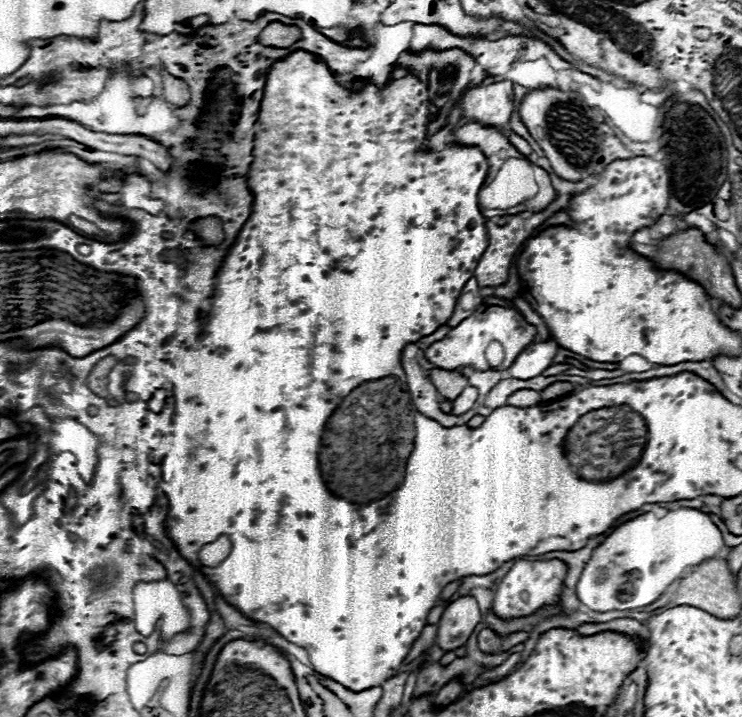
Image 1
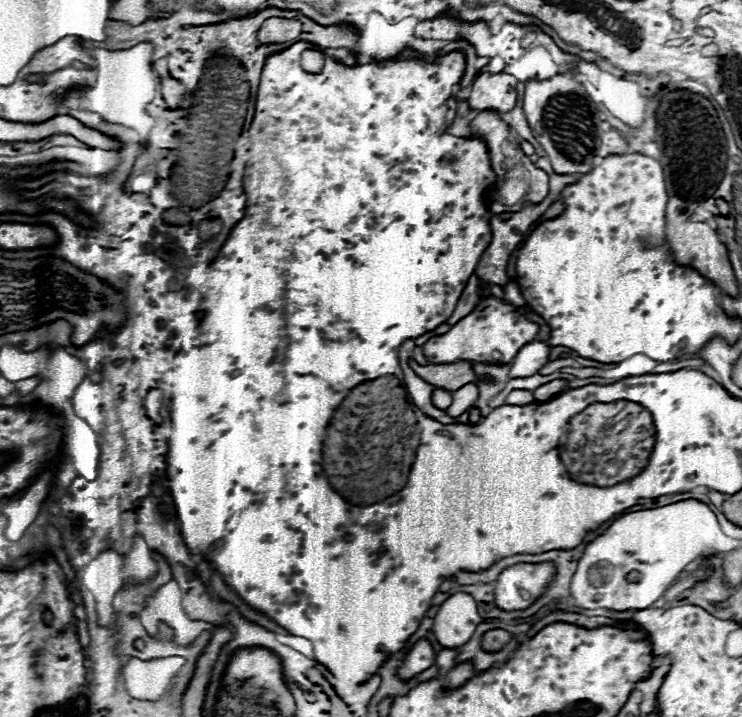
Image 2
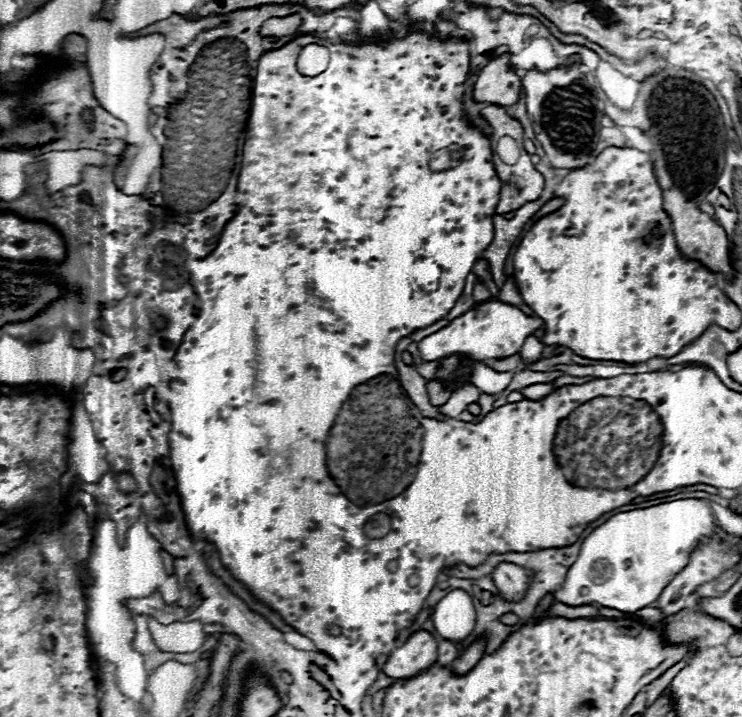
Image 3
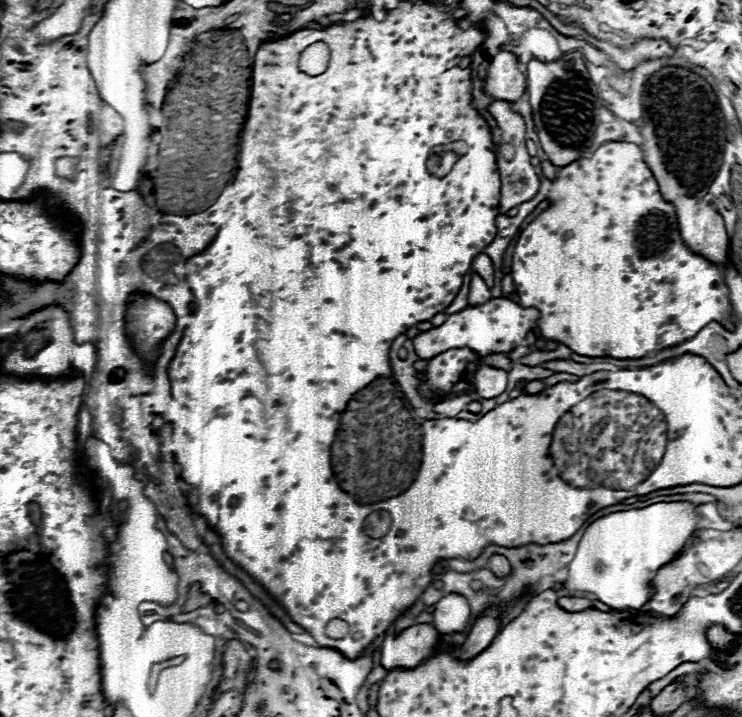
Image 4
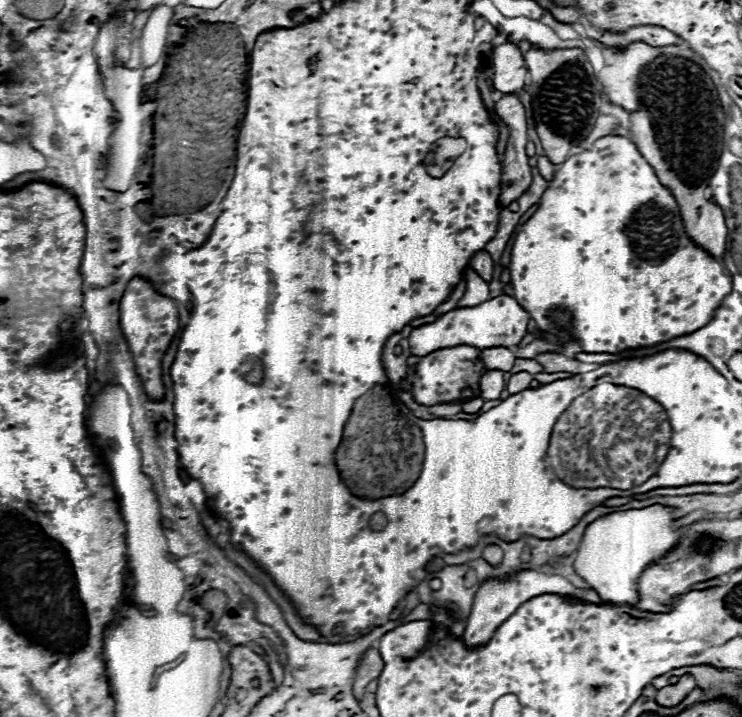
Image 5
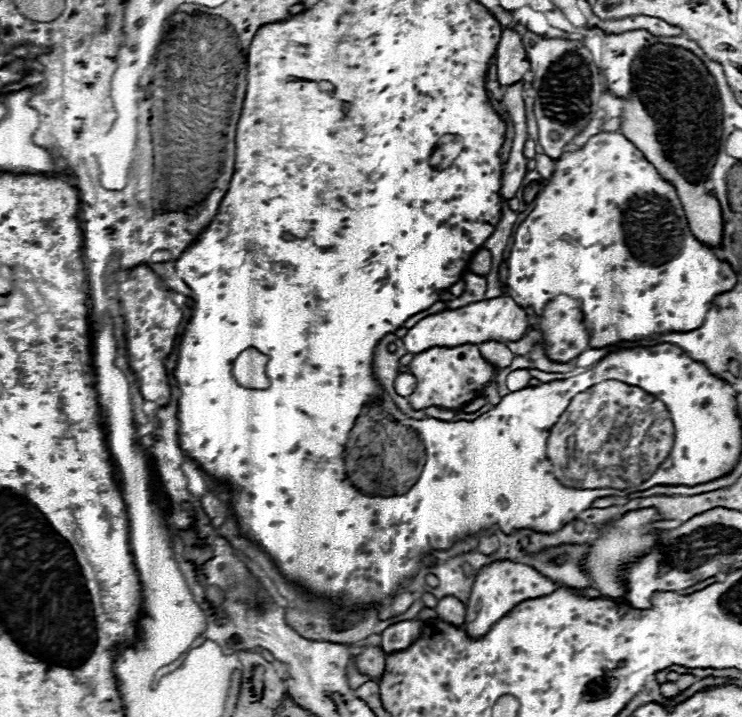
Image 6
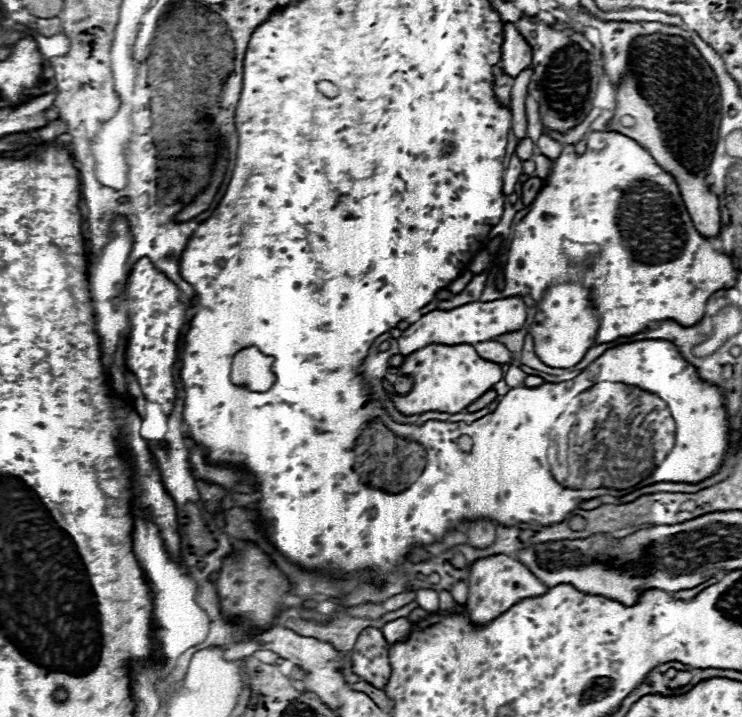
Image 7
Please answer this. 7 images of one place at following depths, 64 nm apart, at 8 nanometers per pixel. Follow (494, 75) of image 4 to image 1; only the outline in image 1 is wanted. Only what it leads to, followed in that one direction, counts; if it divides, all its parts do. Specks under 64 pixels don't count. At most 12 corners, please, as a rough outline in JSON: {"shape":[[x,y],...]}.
{"shape":[[512,82],[476,86],[462,96],[462,116],[502,130],[522,156],[530,144],[508,128]]}

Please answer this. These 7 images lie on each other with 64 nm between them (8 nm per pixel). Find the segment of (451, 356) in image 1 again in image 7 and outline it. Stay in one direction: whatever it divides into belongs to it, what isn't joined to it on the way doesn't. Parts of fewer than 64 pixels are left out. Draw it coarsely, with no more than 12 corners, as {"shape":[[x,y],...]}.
{"shape":[[520,298],[434,310],[402,332],[400,354],[478,344],[526,322]]}

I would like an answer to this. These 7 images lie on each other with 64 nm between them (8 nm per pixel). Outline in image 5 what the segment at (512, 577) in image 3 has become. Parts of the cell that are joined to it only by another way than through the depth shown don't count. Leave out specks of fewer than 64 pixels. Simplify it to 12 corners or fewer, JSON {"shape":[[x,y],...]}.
{"shape":[[498,546],[484,548],[484,560],[492,566],[502,564]]}

